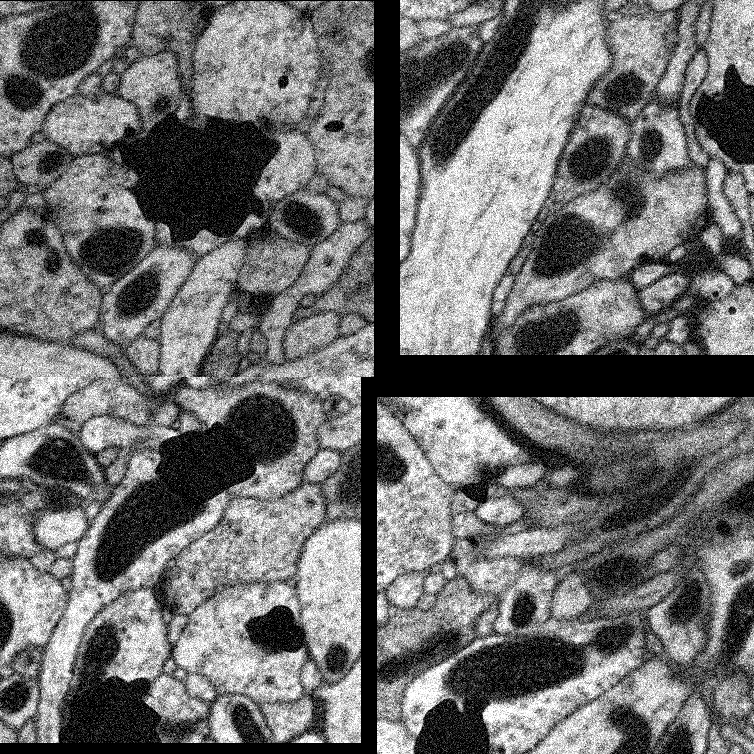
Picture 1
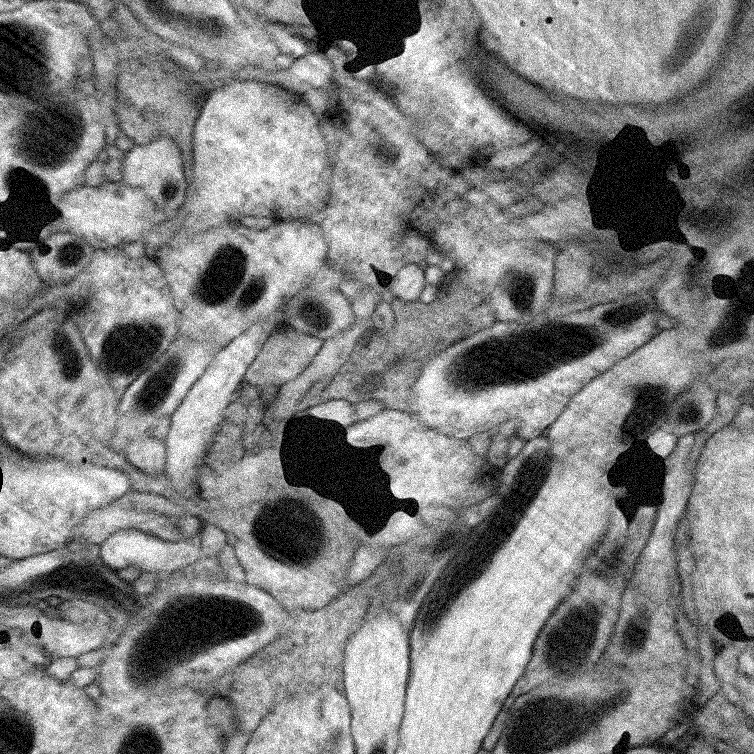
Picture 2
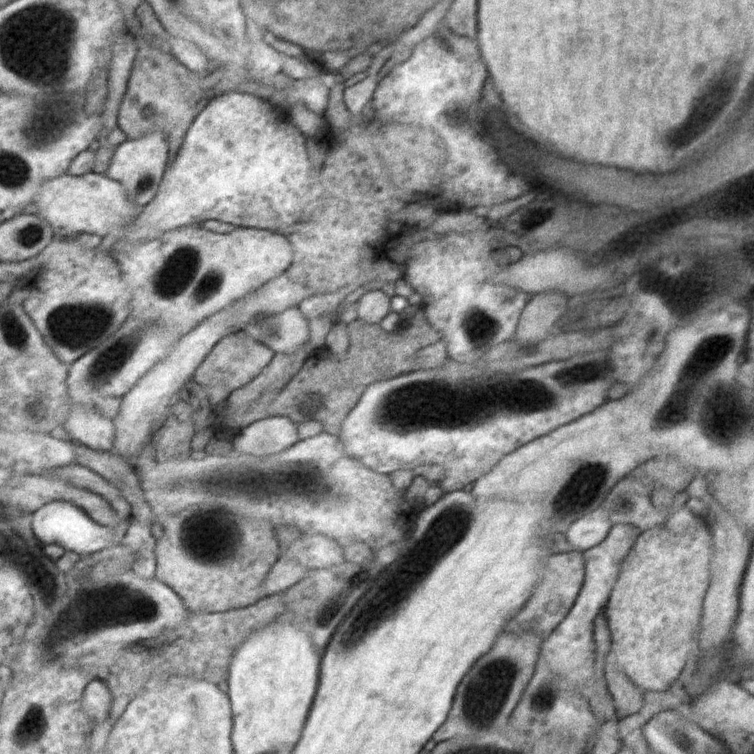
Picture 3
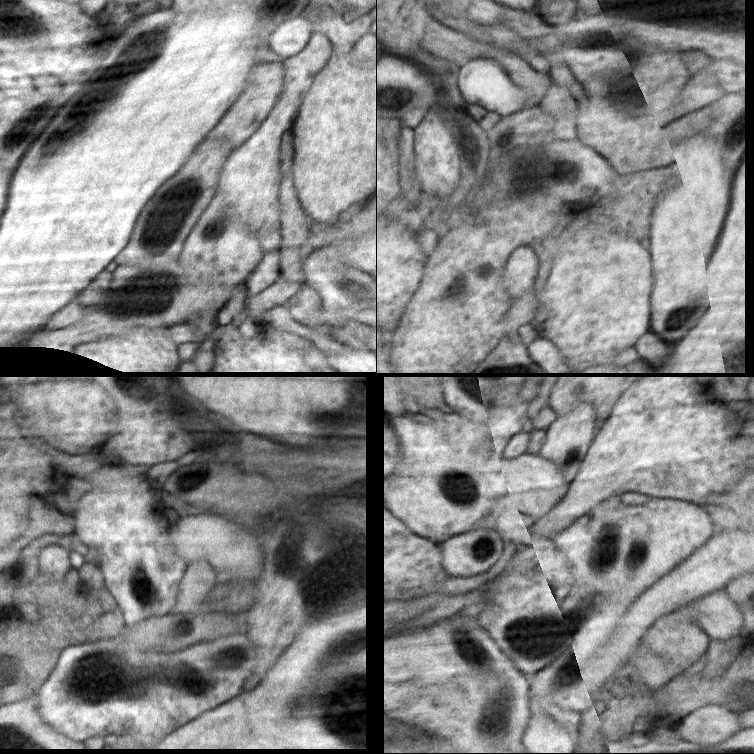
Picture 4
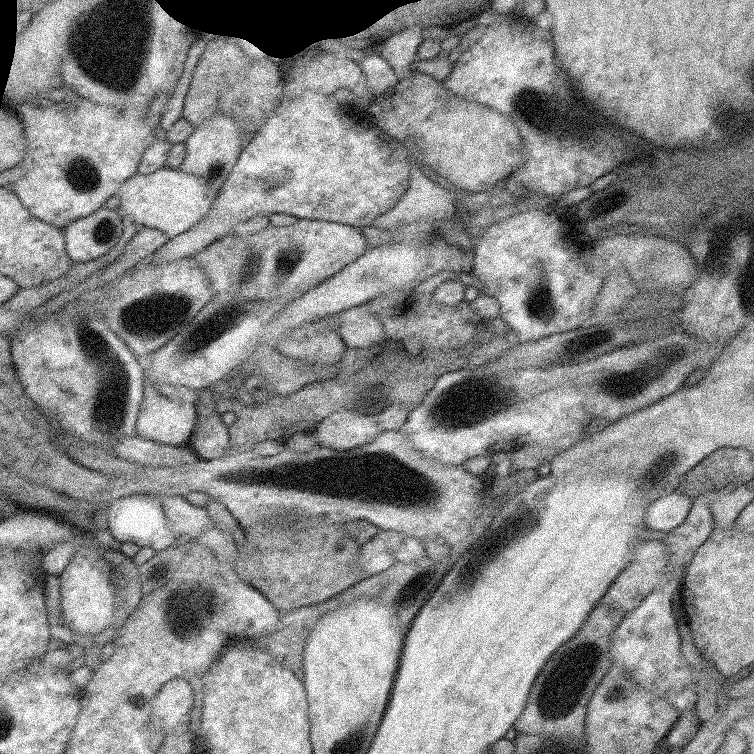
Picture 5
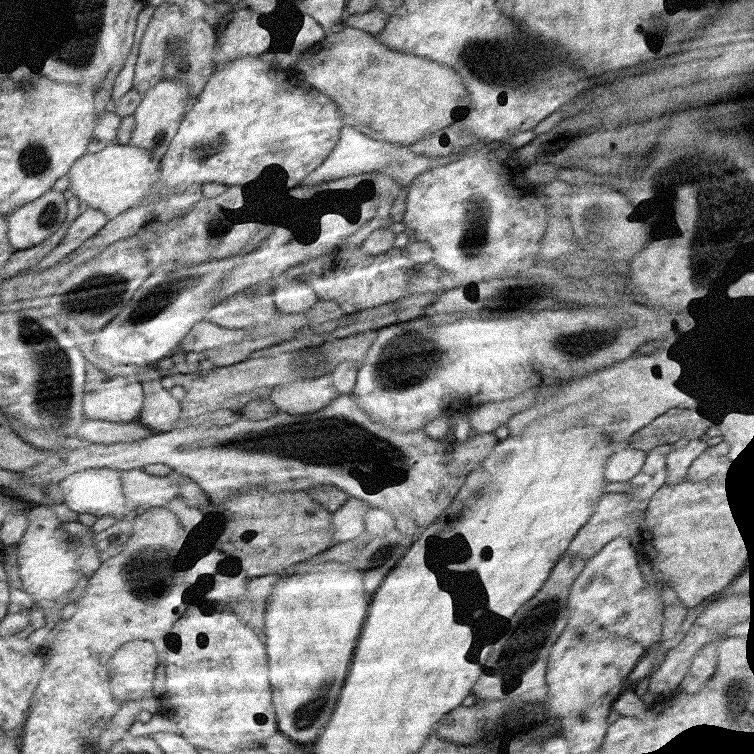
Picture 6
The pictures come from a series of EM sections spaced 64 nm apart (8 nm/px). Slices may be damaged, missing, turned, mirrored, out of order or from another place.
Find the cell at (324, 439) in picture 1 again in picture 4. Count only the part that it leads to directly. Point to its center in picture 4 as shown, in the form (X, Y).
(12, 83)

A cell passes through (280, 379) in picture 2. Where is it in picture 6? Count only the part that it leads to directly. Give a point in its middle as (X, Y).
(253, 308)

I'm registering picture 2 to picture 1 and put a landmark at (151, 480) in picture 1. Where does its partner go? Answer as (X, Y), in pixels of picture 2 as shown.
(186, 593)

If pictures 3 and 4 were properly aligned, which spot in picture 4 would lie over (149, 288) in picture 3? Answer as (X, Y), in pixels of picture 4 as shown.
(582, 566)

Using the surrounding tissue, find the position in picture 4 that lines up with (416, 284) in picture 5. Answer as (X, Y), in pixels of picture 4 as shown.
(21, 546)

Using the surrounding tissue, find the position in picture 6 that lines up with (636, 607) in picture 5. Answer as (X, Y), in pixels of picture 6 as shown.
(597, 556)

